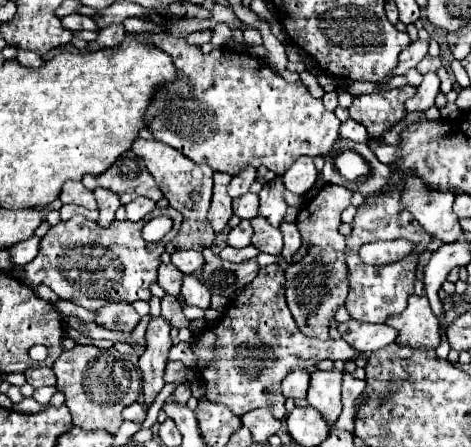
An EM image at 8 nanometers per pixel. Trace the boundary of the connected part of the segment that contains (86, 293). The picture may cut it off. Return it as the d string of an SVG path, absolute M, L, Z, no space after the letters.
M76 214L70 220L58 222L42 238L38 258L24 266L24 282L30 288L46 284L62 300L70 300L88 310L98 310L110 302L150 302L150 284L156 282L164 244L150 244L142 238L146 220L114 220L108 228L102 228L98 222Z

